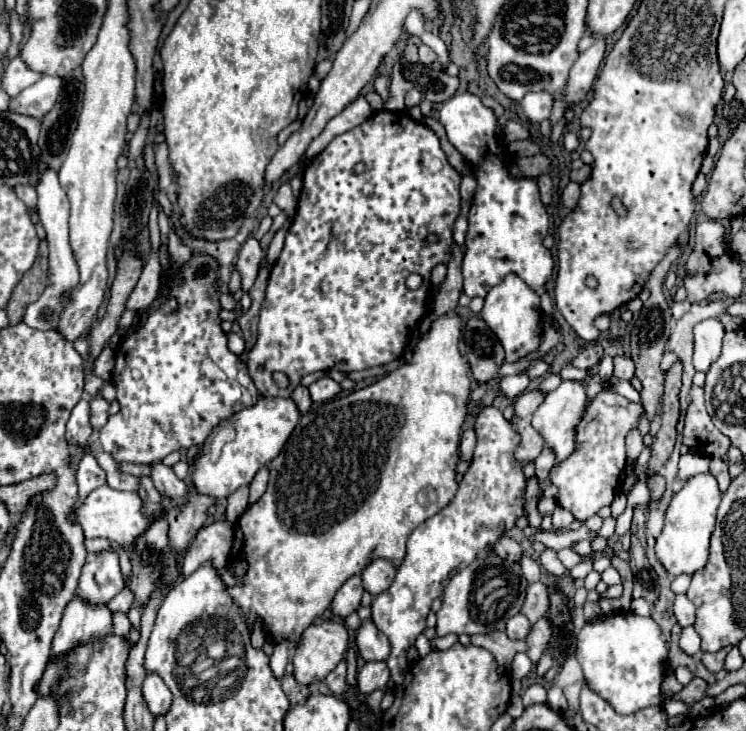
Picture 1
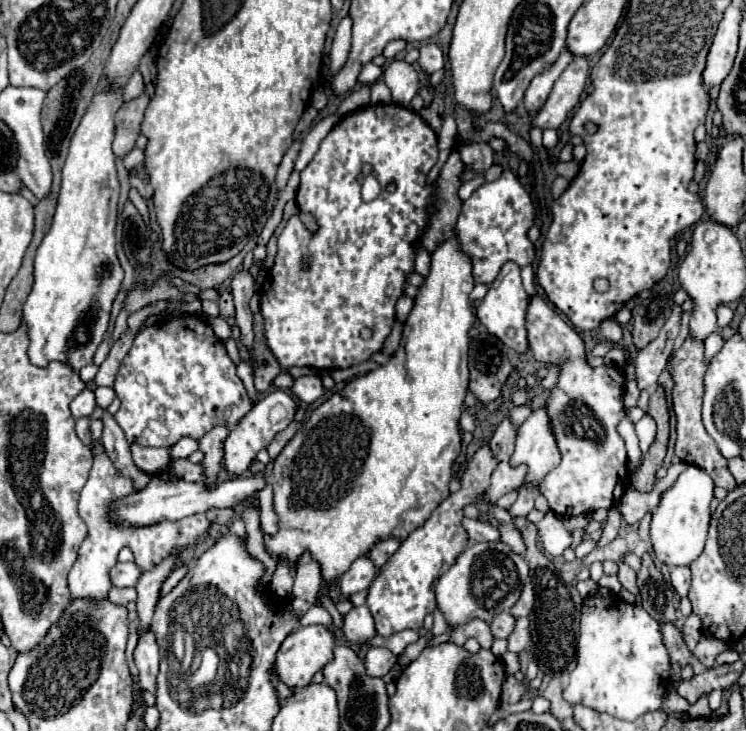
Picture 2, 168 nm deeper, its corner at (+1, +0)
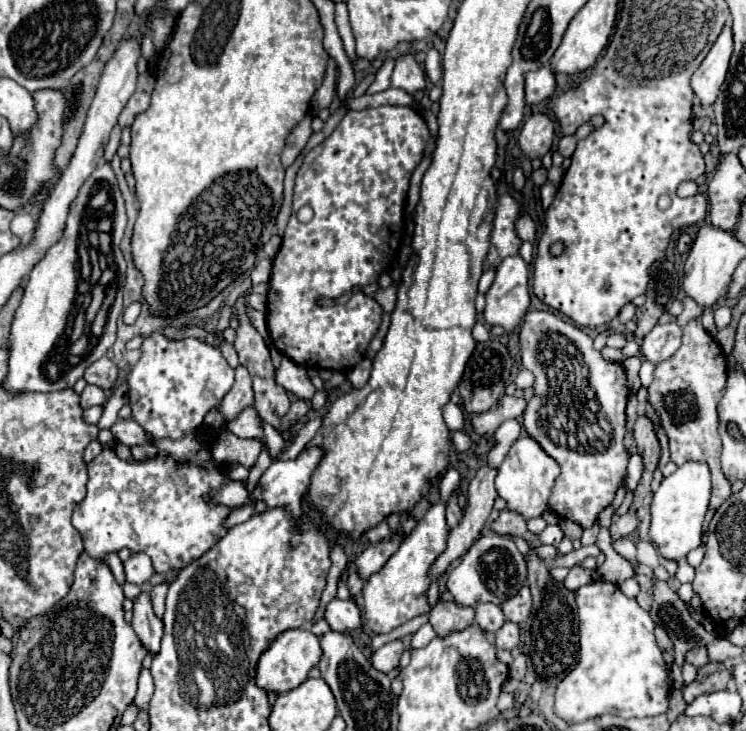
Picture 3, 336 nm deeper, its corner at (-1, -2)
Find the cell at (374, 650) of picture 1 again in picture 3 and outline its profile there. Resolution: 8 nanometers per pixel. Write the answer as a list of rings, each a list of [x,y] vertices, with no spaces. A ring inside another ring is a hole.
[[[333,598],[325,608],[325,620],[335,632],[355,632],[361,628],[361,610],[353,600]]]

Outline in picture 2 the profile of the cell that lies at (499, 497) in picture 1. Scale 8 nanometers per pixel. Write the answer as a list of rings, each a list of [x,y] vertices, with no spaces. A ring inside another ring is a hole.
[[[485,444],[469,462],[469,468],[463,472],[463,486],[459,492],[451,494],[443,500],[431,516],[423,522],[423,526],[415,528],[399,546],[399,550],[389,558],[389,562],[379,570],[377,578],[373,580],[367,606],[375,620],[375,630],[381,636],[391,636],[401,630],[413,628],[419,630],[423,626],[423,618],[435,610],[435,582],[449,570],[455,558],[467,546],[467,532],[461,526],[463,506],[473,502],[489,484],[489,476],[495,470],[497,462]]]

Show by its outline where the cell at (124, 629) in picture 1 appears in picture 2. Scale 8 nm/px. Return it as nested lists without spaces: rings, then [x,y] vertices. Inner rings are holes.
[[[111,588],[109,590],[109,600],[113,602],[113,604],[127,604],[129,600],[135,600],[137,598],[137,592],[135,592],[135,588]]]

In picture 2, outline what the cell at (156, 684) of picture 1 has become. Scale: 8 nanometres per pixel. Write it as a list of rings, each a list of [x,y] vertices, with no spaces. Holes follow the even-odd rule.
[[[151,626],[145,628],[143,634],[139,636],[133,658],[135,658],[135,666],[139,668],[143,690],[155,694],[155,680],[159,672],[159,646],[157,646],[157,638]]]

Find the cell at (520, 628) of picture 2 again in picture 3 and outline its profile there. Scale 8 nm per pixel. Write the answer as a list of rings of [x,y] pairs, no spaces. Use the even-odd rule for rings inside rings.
[[[505,622],[499,632],[495,632],[495,644],[499,650],[513,650],[519,644],[519,626]]]

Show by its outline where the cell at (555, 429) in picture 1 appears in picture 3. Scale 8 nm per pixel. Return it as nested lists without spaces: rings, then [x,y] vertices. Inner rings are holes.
[[[529,434],[517,438],[511,446],[509,454],[505,456],[503,464],[499,466],[499,474],[495,478],[495,488],[501,498],[505,498],[507,508],[525,516],[525,520],[541,516],[547,510],[547,500],[551,494],[551,484],[559,476],[559,464],[533,440]]]

